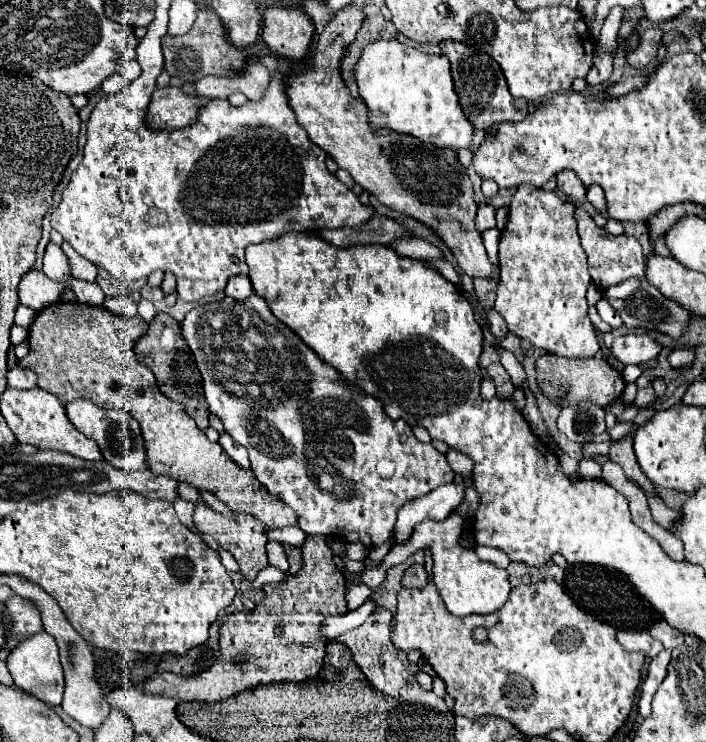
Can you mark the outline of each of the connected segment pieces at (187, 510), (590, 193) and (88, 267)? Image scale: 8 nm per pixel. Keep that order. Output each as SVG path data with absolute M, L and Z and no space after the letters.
M181 498L181 500L177 500L173 506L175 506L175 513L182 524L185 524L186 527L194 526L194 504L189 504L189 502L185 502L185 500Z
M589 186L587 188L587 200L601 212L605 214L605 208L607 208L607 202L605 202L605 190L601 186Z
M67 242L61 248L68 257L73 277L89 282L96 280L97 268L92 262L78 254Z

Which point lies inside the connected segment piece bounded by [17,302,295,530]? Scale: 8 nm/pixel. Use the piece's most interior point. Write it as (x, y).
(77, 351)

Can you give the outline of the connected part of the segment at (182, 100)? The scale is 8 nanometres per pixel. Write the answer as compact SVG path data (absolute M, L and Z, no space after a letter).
M179 88L155 90L147 106L147 128L151 130L179 130L195 120L195 102L183 96Z

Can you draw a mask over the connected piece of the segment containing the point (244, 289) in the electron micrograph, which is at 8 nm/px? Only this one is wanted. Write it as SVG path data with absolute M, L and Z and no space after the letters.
M231 276L231 280L225 286L225 294L235 300L243 300L243 298L251 296L253 286L249 282L249 276Z

